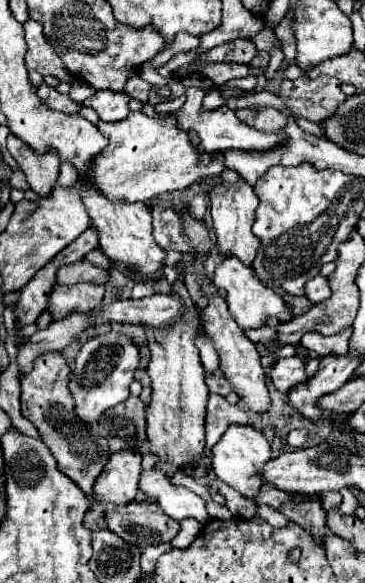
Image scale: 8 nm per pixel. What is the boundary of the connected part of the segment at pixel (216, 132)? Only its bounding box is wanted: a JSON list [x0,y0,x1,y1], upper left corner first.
[160,87,284,153]

